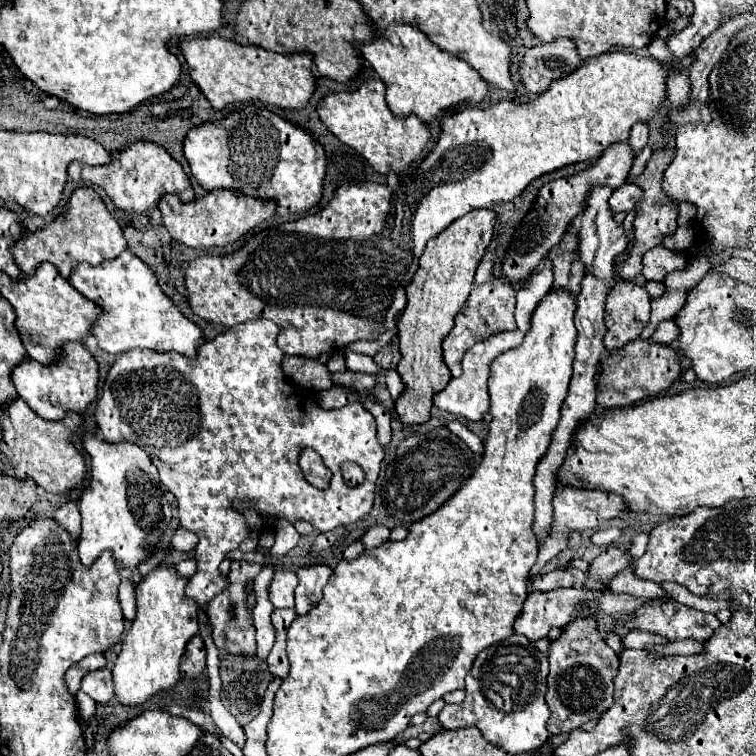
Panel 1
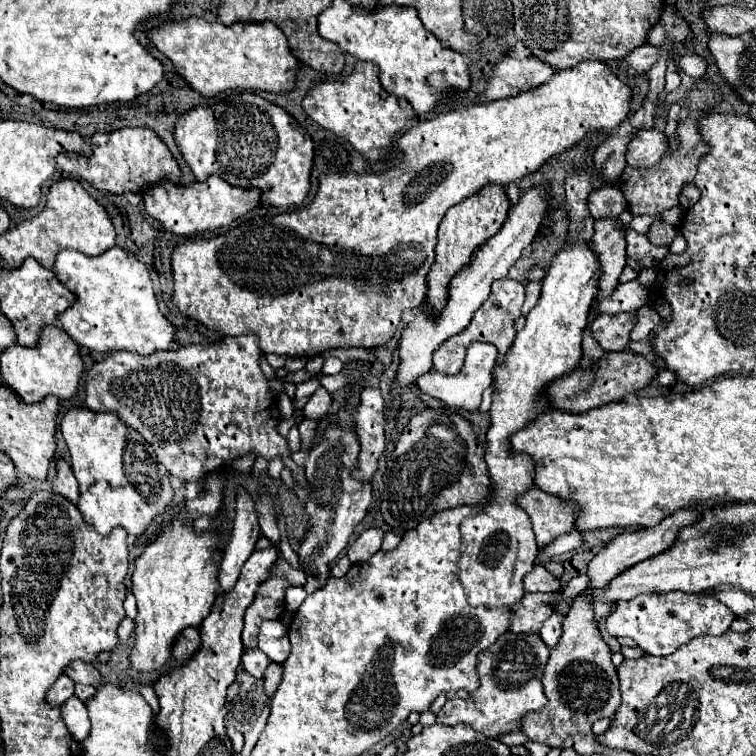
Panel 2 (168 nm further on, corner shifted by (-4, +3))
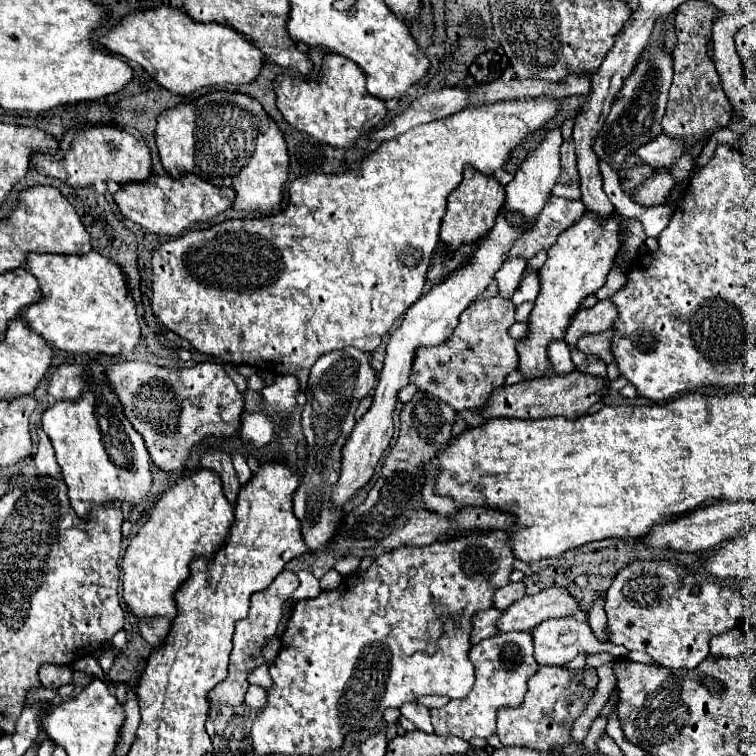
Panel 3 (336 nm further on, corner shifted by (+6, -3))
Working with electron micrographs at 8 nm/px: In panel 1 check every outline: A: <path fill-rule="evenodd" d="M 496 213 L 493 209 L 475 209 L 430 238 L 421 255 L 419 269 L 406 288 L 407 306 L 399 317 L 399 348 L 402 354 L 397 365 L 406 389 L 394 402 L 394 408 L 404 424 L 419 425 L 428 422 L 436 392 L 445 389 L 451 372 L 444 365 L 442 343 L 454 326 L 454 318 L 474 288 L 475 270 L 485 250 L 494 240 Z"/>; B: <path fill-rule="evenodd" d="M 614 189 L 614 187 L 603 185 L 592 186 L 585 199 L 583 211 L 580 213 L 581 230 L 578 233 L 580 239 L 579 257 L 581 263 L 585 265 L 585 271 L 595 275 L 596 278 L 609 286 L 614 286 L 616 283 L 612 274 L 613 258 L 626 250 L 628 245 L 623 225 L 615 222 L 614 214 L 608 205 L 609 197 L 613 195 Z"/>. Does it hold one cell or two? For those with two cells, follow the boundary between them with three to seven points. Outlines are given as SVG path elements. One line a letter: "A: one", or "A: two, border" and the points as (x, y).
A: one
B: one

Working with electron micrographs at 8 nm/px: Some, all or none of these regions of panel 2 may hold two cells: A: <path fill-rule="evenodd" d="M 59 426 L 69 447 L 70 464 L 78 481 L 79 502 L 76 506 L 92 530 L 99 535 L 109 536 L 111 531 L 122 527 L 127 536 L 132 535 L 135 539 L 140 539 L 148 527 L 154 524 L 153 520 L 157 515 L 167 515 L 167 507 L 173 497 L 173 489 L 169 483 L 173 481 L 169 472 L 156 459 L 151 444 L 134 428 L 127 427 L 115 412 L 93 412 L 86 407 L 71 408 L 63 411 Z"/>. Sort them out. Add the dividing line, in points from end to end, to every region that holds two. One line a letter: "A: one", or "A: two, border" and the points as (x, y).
A: one

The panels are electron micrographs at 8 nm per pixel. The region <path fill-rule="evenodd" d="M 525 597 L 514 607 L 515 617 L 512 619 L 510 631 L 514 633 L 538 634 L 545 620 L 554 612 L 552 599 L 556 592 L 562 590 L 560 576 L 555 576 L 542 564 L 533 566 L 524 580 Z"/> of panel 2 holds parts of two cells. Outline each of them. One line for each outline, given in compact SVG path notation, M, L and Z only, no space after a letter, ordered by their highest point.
M542 564L533 566L533 570L525 576L524 586L526 594L529 593L552 593L563 588L560 576L555 576Z
M556 592L529 593L520 599L518 606L514 607L515 617L512 619L510 631L514 633L538 634L545 620L554 612L552 599Z

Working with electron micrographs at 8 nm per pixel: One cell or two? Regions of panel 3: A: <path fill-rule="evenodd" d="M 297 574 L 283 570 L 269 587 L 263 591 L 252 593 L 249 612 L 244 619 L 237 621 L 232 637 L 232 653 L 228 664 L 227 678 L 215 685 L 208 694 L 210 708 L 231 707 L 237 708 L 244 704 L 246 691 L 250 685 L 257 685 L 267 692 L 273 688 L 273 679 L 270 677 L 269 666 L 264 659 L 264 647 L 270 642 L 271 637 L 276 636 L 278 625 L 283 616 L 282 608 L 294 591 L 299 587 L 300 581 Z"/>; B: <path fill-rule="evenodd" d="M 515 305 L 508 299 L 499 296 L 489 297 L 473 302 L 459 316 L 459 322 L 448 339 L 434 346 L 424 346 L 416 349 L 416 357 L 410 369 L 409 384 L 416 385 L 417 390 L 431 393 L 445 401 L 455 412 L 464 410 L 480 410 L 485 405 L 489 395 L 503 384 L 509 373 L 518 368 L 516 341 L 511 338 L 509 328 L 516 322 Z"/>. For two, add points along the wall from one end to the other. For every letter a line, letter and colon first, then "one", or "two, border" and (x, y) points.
A: two, border (265, 664), (257, 666), (247, 675), (247, 681), (250, 684)
B: one

